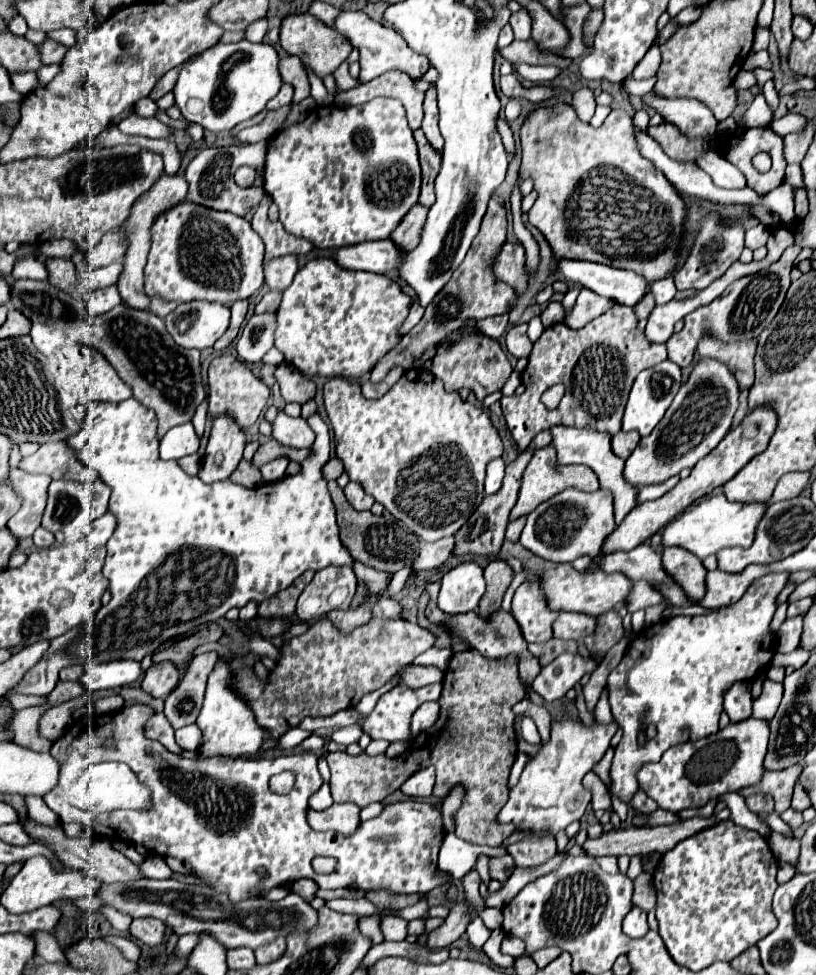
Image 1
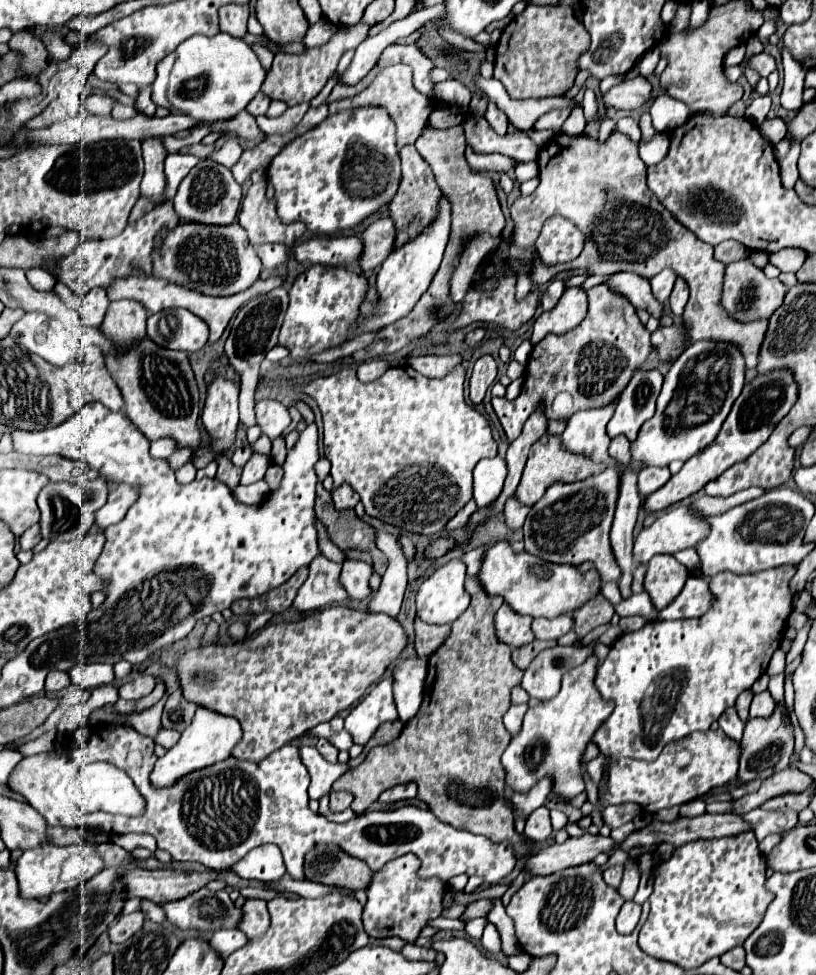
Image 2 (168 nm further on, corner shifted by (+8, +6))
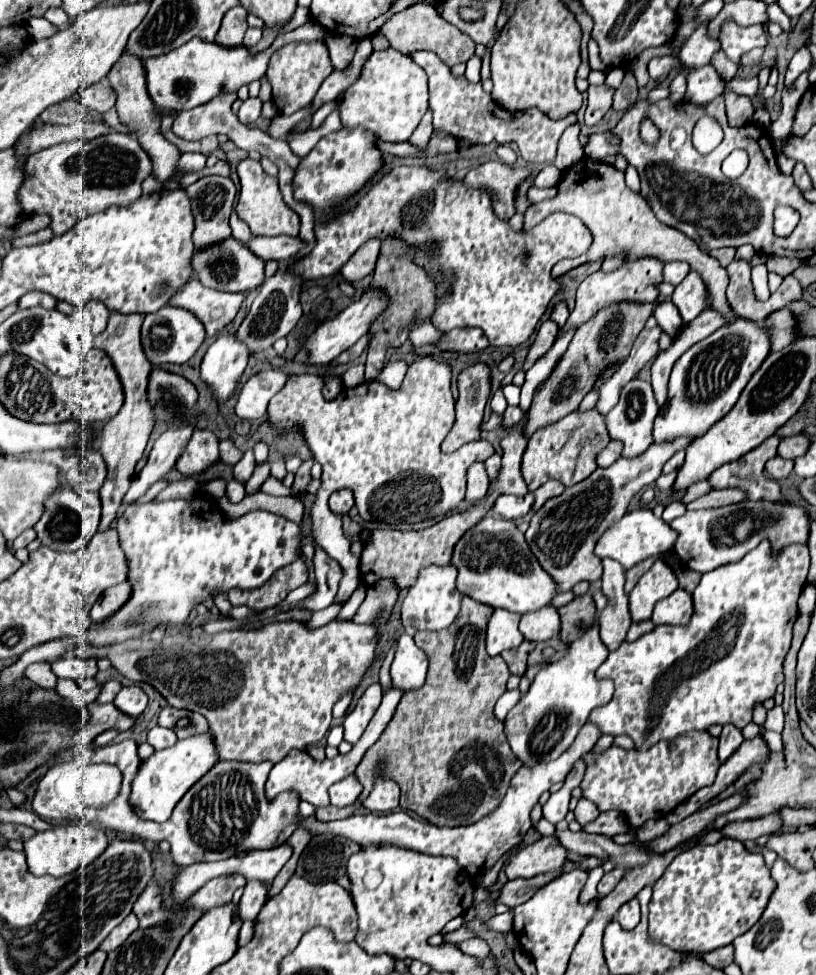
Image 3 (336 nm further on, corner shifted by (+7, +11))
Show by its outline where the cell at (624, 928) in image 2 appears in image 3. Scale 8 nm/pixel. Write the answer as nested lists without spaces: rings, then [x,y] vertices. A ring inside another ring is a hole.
[[[630,899],[628,903],[624,903],[624,907],[616,913],[614,917],[624,929],[634,929],[640,923],[640,905],[638,899]]]

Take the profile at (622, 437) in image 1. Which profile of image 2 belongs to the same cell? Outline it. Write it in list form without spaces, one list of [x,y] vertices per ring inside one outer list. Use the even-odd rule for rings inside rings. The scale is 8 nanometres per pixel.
[[[619,434],[617,438],[613,438],[613,440],[611,440],[611,444],[609,444],[609,454],[611,454],[611,458],[615,458],[617,462],[629,464],[629,462],[631,462],[629,440],[627,440],[623,434]]]

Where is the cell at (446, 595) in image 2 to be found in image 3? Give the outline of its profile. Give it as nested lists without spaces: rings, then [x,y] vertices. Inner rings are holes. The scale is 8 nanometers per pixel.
[[[444,565],[444,567],[426,567],[418,573],[416,583],[410,587],[402,609],[400,609],[400,619],[404,629],[412,627],[416,631],[440,631],[446,629],[458,615],[460,609],[460,599],[462,595],[456,589],[456,569],[452,569],[452,565]]]

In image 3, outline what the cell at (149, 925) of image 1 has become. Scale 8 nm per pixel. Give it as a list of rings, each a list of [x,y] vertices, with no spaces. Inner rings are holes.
[[[130,913],[104,941],[102,941],[102,945],[100,945],[100,949],[104,949],[106,953],[110,953],[110,951],[114,951],[114,949],[118,949],[134,931],[138,929],[138,921],[136,921],[136,915],[134,913]]]

